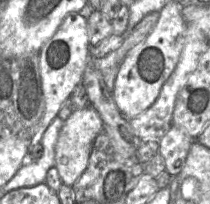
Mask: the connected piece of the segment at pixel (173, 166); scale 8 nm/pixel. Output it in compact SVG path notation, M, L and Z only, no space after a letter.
M172 126L159 140L159 153L165 161L165 171L171 176L177 176L183 169L194 140L176 126Z

